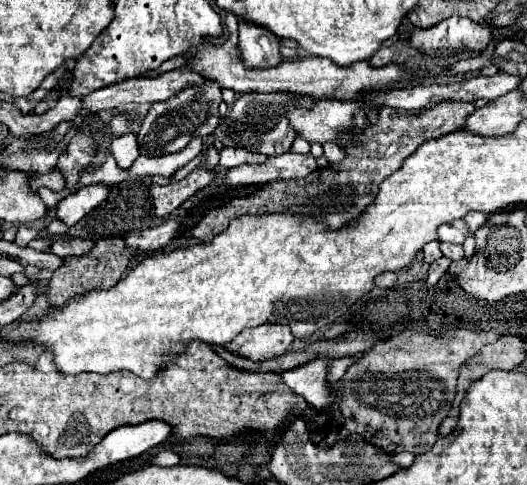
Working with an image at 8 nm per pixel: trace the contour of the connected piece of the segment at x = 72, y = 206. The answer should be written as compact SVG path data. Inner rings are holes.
M88 185L76 193L70 193L56 205L56 219L66 223L68 227L76 225L86 213L98 207L108 197L108 193L110 189L106 185Z

